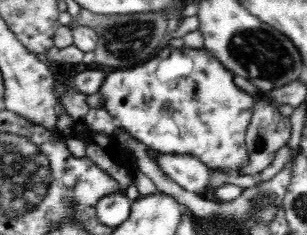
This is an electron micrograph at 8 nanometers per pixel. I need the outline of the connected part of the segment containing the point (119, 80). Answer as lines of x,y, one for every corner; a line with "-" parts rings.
167,44
166,46
161,46
155,53
154,58
150,58
148,62
143,62
142,66
138,65
137,67
132,68
132,70
117,69
113,70
104,81
102,88
100,89
100,94
105,101
105,109
115,118
115,121
118,122
131,138
136,139
144,147
155,151
163,156
191,156
196,160
200,160
200,163
205,165
205,168
208,168
208,171
213,174
233,174
233,176
243,176
248,173
250,170
250,153
246,145
246,133
249,121
252,116
252,108
254,106
254,101
256,97
246,93
244,90
236,86
234,82
235,72
224,66
223,62
220,62
213,54
211,54
206,48
190,48
190,47
181,47
175,48
172,45

